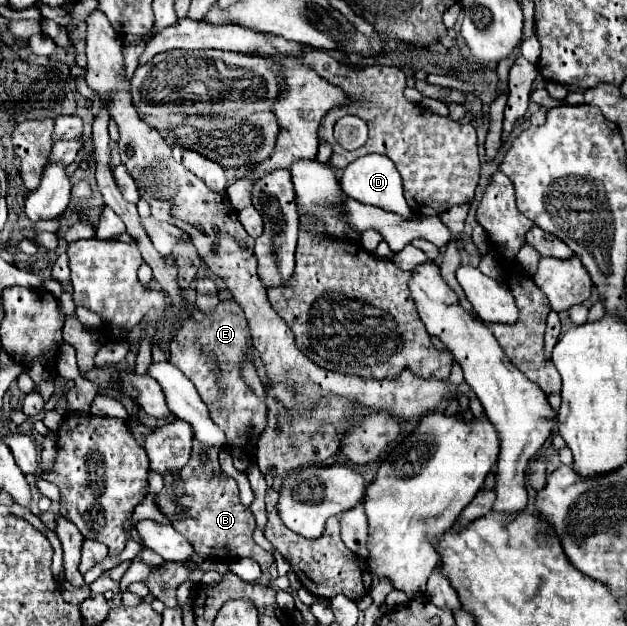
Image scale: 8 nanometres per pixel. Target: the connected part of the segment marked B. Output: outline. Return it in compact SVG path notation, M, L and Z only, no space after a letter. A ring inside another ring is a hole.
M193 439L193 455L191 455L189 463L179 471L185 493L175 495L173 493L175 477L173 475L163 475L165 489L159 493L159 497L155 501L159 501L161 513L165 517L169 517L169 519L173 519L173 505L189 509L189 517L183 523L177 523L175 529L179 529L179 533L187 537L187 541L193 545L195 553L201 559L213 559L213 561L225 561L227 563L227 561L237 559L237 557L249 557L249 559L253 559L257 563L267 563L267 569L271 569L271 565L275 563L273 555L267 553L265 549L261 549L253 541L255 517L253 517L251 509L241 503L237 481L227 477L221 471L219 463L220 451L215 447L207 446L203 449L203 443ZM201 453L207 455L205 461L201 460Z

